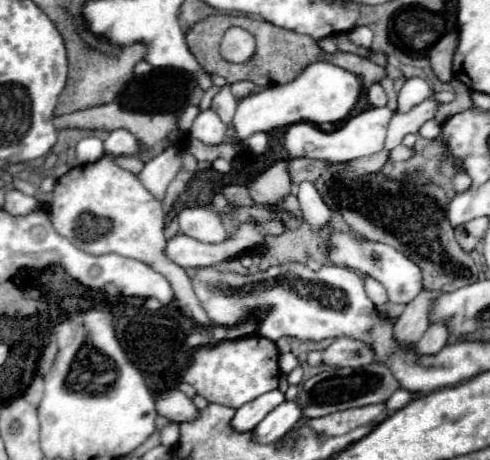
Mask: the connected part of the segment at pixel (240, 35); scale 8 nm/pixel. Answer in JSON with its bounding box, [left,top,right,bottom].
[220,28,254,62]

